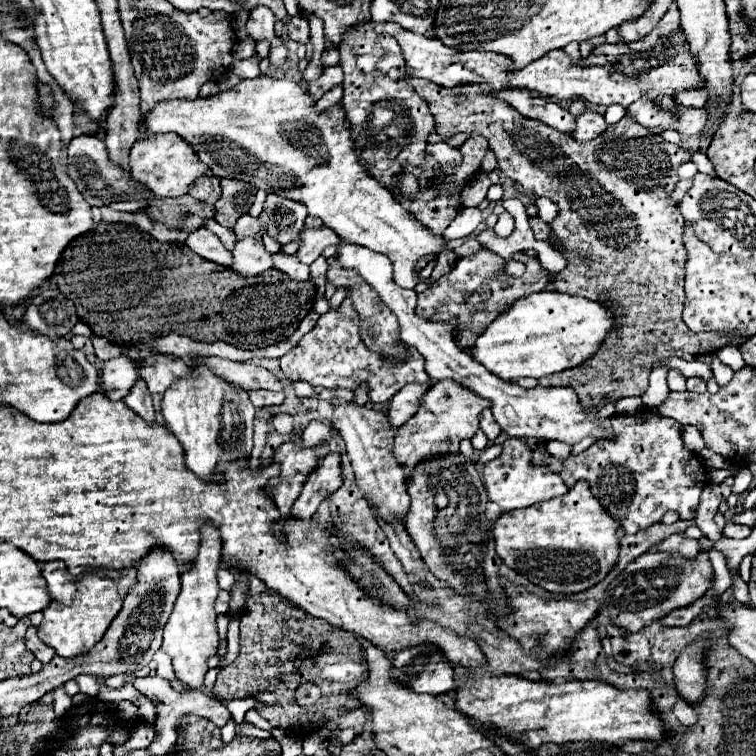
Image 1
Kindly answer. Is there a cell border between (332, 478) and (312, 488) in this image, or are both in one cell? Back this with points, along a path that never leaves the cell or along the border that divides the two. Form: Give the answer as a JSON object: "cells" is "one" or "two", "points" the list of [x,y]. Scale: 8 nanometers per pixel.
{"cells":"one","points":[[321,478]]}

